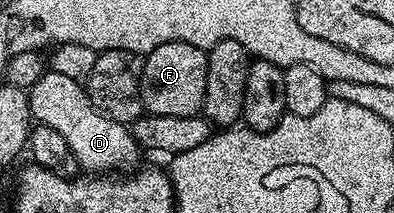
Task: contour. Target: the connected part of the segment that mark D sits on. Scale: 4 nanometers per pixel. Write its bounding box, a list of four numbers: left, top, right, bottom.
[27,70,139,173]

